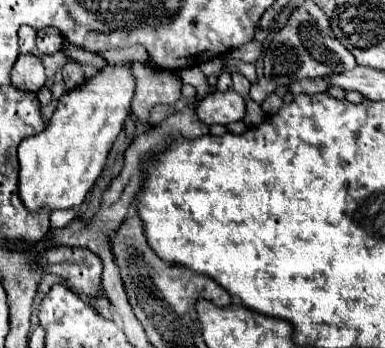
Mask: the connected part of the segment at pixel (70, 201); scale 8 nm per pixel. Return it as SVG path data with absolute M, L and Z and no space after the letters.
M122 61L122 63L108 63L106 67L98 69L98 73L90 79L86 79L82 85L66 91L60 101L58 107L52 115L52 119L48 121L48 127L36 135L36 137L28 137L20 143L18 147L18 159L20 159L20 183L18 183L18 191L20 191L20 199L24 201L24 205L28 209L40 209L40 207L48 207L48 209L76 209L82 205L86 193L92 189L92 185L96 183L96 179L100 177L106 157L118 137L118 133L122 131L124 119L130 113L130 103L132 103L132 95L134 95L134 87L136 87L136 79L132 75L132 61Z

